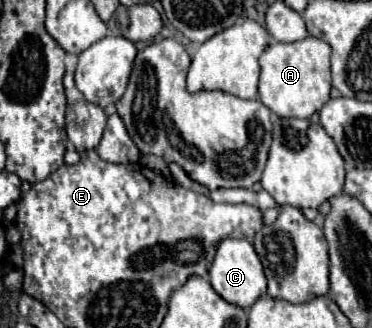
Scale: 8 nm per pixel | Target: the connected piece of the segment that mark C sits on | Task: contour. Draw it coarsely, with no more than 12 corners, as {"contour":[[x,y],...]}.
{"contour":[[224,238],[210,284],[248,310],[266,292],[252,242]]}

